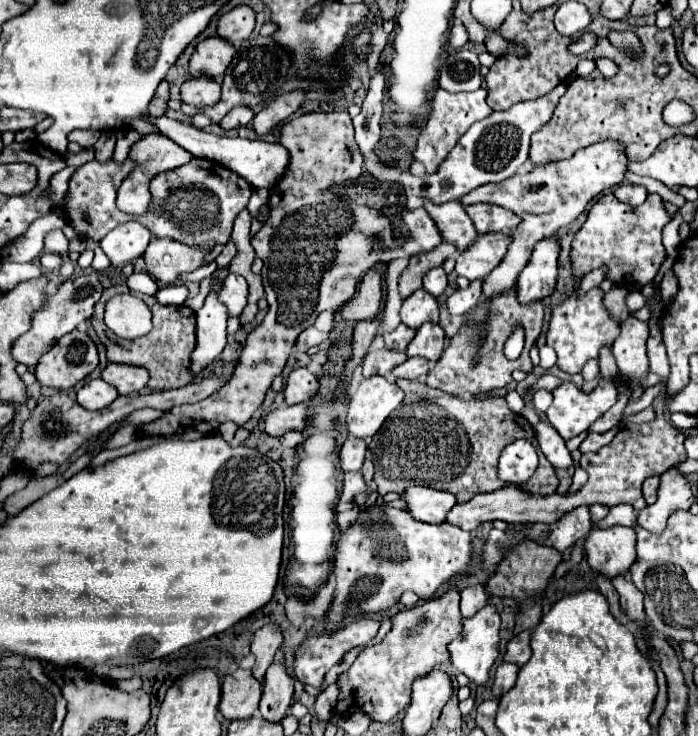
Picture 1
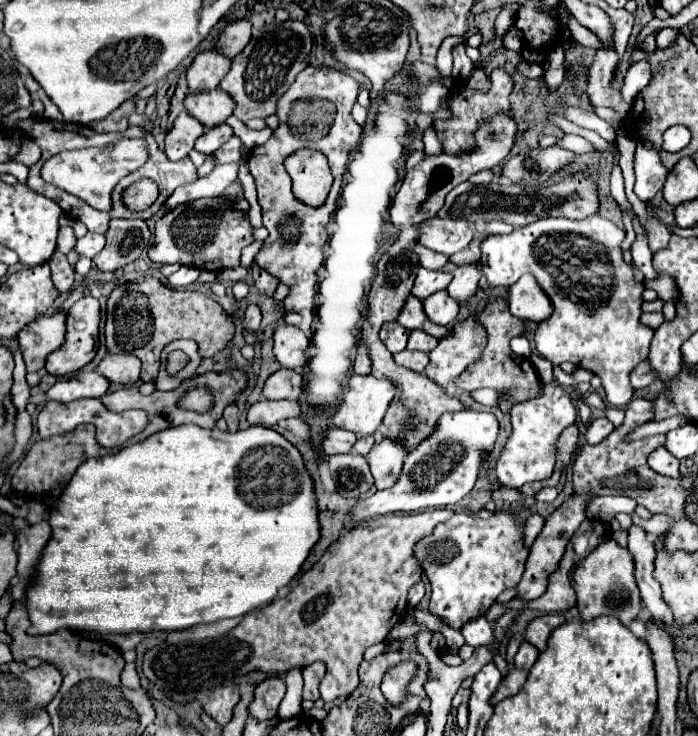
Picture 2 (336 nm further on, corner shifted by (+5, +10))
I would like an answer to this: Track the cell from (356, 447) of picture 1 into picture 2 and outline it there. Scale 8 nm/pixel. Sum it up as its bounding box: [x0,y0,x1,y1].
[324,428,358,454]

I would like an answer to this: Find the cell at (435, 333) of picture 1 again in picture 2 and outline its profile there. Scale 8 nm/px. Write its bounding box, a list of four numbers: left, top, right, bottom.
[408,330,438,352]

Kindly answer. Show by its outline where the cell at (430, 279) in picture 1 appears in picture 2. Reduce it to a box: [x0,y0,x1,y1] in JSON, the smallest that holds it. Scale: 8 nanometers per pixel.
[412,268,452,300]

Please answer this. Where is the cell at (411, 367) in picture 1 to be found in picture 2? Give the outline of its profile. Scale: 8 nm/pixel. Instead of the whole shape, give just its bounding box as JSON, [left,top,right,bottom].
[394,350,428,374]

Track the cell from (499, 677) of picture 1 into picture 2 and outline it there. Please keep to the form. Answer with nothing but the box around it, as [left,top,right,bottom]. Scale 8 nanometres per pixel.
[514,640,538,672]

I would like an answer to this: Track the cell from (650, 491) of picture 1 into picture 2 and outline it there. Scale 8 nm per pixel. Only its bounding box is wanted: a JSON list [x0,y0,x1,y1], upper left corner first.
[648,448,682,478]

